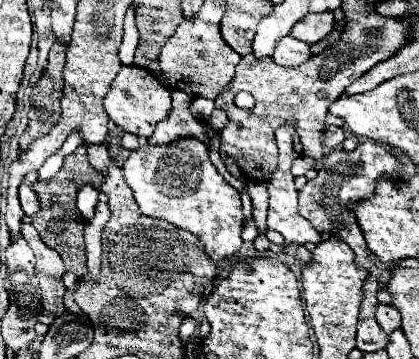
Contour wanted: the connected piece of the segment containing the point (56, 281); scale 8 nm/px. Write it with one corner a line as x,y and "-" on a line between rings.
25,222
21,226
21,234
37,258
35,272
37,272
37,280
41,286
41,304
43,304
43,314
41,314
39,322
51,324
57,316
63,316
63,312
67,312
67,308
63,304
65,286
61,280
65,266
63,266
61,256
53,248
47,248
47,244
43,244
43,240
33,224

